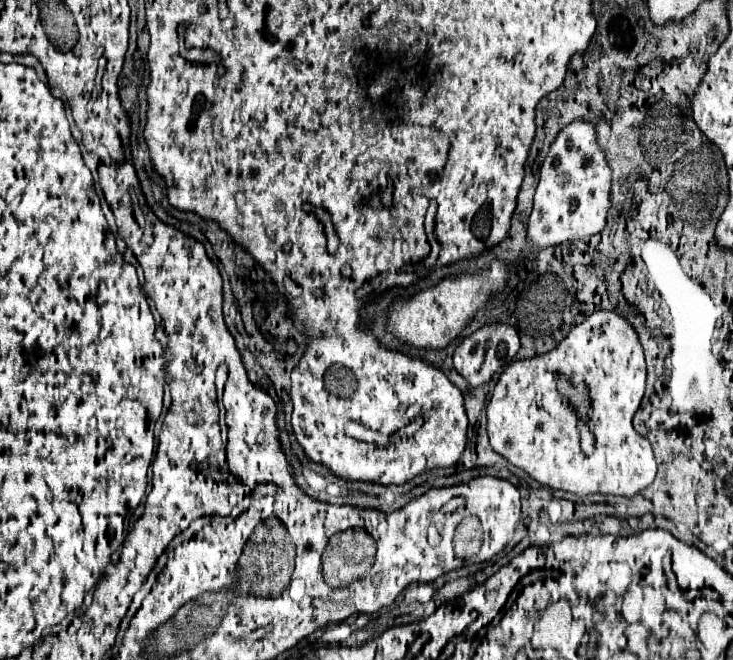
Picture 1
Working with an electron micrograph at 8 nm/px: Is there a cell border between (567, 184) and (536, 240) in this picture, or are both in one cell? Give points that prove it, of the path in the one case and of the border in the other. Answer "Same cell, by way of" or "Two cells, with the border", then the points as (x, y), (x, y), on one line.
Same cell, by way of (554, 212)

